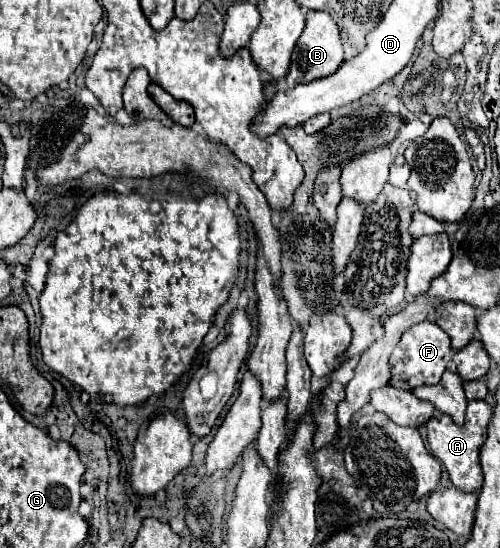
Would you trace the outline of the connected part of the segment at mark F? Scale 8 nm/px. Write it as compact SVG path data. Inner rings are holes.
M421 322L415 324L413 328L409 328L399 344L395 346L389 364L391 364L391 386L401 388L401 390L413 390L417 386L431 386L437 384L443 376L443 372L447 370L449 362L453 356L453 348L449 342L449 336L435 324L435 322Z

